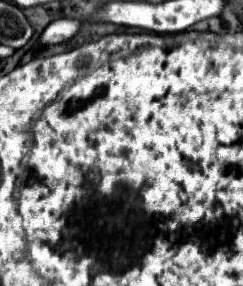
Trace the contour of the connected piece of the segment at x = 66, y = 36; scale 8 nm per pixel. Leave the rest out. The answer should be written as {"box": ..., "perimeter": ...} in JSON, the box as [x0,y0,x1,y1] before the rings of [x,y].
{"box":[39,19,81,45],"perimeter":[[[57,19],[53,23],[47,25],[47,29],[41,33],[39,41],[41,45],[59,45],[59,43],[65,43],[69,41],[77,31],[79,31],[81,23],[75,21],[75,19]]]}

